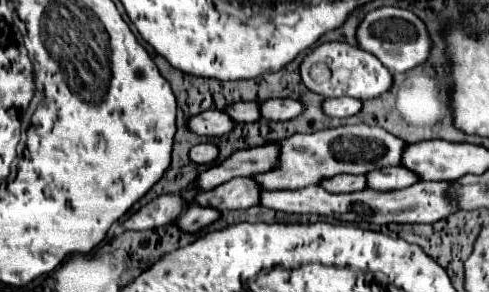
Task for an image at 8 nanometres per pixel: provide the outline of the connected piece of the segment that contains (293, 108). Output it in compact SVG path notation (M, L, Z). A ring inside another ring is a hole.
M266 99L260 103L260 117L266 121L286 121L302 113L302 103L294 99Z

